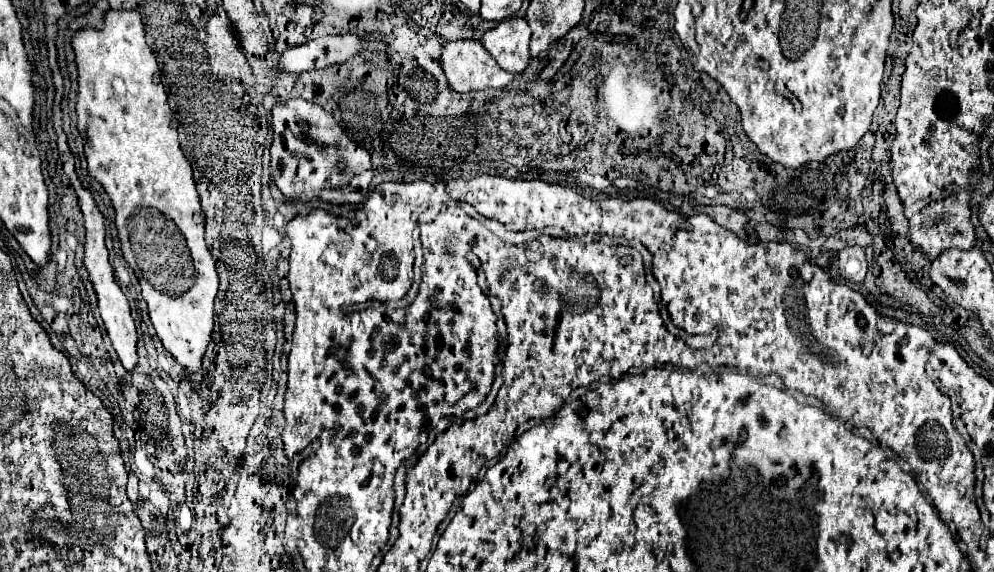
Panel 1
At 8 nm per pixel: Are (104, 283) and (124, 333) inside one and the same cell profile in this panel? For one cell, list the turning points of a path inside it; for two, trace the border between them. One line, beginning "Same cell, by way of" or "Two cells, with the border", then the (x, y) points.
Same cell, by way of (120, 325)

